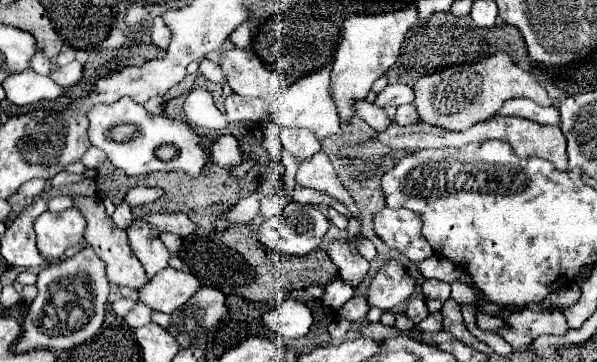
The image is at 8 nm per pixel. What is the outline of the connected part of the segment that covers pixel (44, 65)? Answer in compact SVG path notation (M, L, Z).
M34 54L34 58L32 58L32 62L30 62L30 68L34 70L34 72L38 72L38 74L50 74L50 68L52 68L52 62L48 60L48 58L44 58L42 54Z

